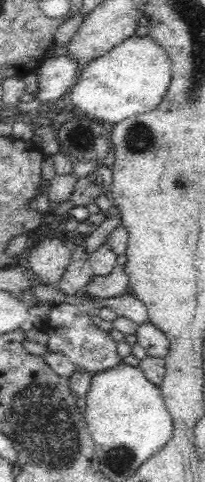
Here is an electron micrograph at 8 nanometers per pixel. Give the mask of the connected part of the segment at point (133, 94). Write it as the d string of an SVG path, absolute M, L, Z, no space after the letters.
M134 34L91 60L75 81L70 98L84 115L90 114L114 125L128 116L138 116L158 108L170 88L171 80L171 62L167 52L149 36Z

